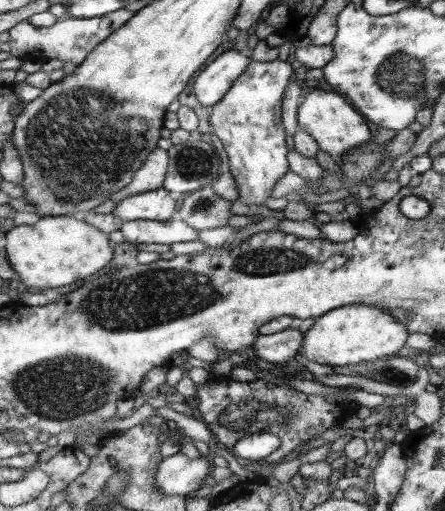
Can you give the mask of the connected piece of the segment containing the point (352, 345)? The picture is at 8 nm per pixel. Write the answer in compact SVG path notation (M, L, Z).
M345 305L315 319L315 323L304 333L300 353L321 365L357 365L380 357L395 356L405 346L407 336L407 327L389 311L375 305Z

